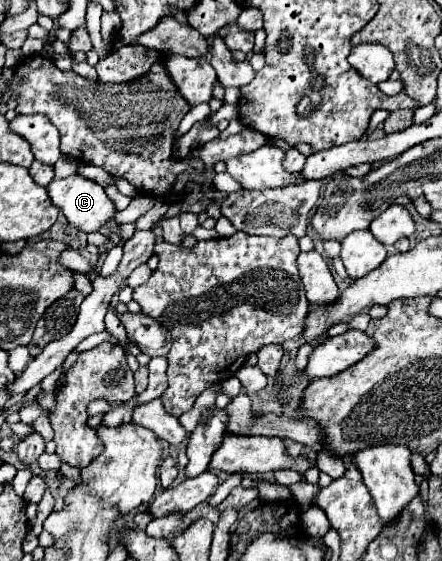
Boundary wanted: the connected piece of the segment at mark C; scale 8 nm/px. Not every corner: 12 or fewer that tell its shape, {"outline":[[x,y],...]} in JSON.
{"outline":[[73,174],[53,178],[51,202],[83,232],[113,222],[115,206],[103,186]]}

